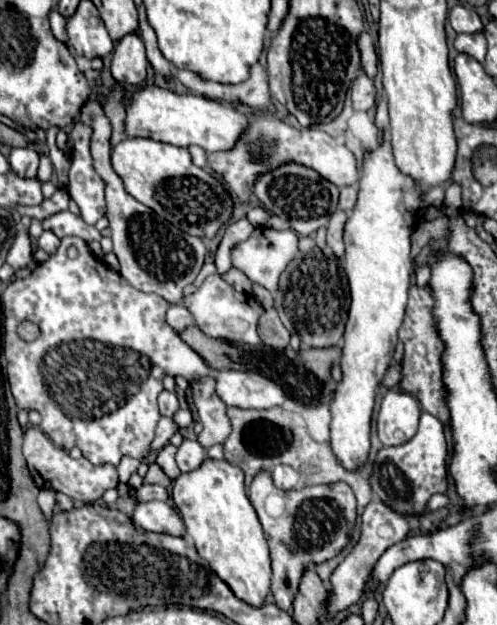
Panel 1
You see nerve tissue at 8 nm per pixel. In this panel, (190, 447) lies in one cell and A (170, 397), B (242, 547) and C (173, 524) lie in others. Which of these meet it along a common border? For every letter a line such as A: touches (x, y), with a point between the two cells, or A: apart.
A: apart
B: touches (195, 468)
C: apart

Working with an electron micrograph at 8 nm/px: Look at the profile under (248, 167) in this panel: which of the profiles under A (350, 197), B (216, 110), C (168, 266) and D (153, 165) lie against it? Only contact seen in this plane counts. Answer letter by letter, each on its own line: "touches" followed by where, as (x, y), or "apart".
A: touches (348, 185)
B: touches (236, 139)
C: apart
D: touches (218, 180)

